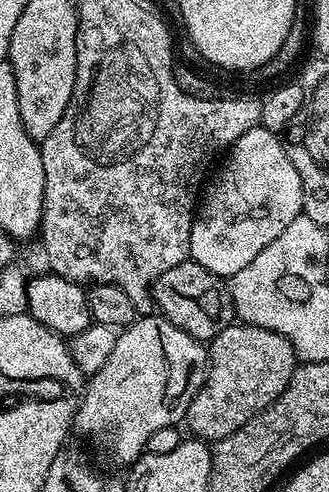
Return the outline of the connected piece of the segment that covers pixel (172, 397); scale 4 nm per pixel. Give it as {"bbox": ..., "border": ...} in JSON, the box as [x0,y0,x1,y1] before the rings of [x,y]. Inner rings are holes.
{"bbox":[72,313,208,465],"border":[[[160,313],[142,315],[130,327],[124,328],[118,334],[115,349],[111,349],[111,357],[107,357],[103,369],[88,376],[86,383],[89,384],[85,387],[85,396],[80,396],[72,426],[75,428],[76,434],[77,431],[81,434],[82,440],[93,445],[97,445],[97,437],[91,436],[101,433],[101,429],[107,427],[109,433],[113,435],[110,443],[115,443],[115,449],[119,449],[120,462],[131,465],[131,457],[135,457],[135,453],[143,453],[146,450],[141,443],[145,439],[145,435],[152,435],[159,429],[176,427],[188,416],[189,403],[192,401],[194,393],[204,385],[208,365],[207,347],[202,340],[183,333],[183,329],[171,325],[171,321],[167,321],[165,316]],[[163,381],[165,381],[165,385],[169,385],[169,393],[165,395],[165,399],[163,399]]]}

